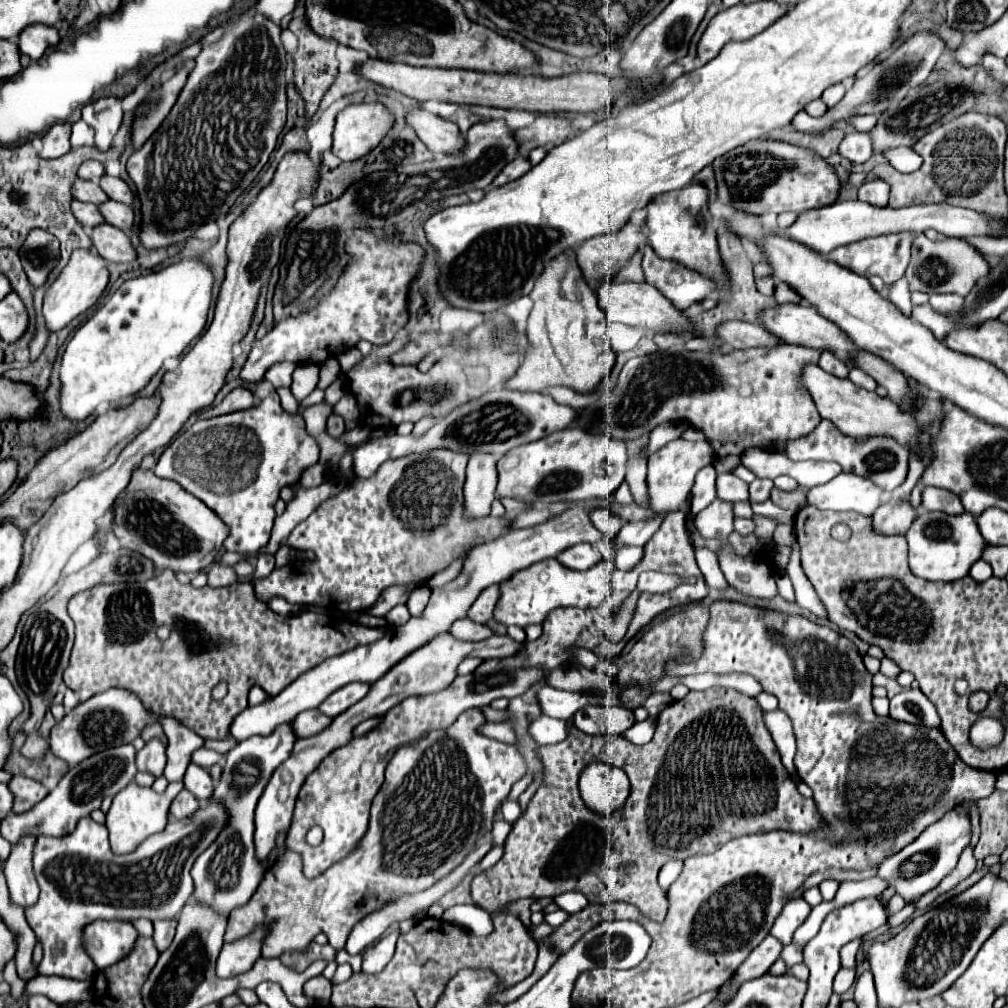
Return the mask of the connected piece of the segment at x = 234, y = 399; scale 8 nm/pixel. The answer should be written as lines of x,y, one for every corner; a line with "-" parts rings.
238,386
238,388
234,388
234,390
226,396
226,400
222,400
222,402
216,404
216,406
206,408
200,416
202,416
202,418
216,418
216,416
222,416
222,414
246,410
246,408
250,408
252,404
254,404
254,394
252,394
252,390
248,390
248,388
244,388
244,386

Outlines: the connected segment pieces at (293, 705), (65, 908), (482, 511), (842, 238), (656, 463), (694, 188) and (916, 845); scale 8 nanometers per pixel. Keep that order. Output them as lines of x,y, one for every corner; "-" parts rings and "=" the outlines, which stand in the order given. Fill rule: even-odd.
568,508
560,516
550,518
544,524
538,524
534,528
510,530
502,538
496,538
482,546
472,548
462,564
460,574
452,582
444,584
442,588
432,590
430,602
420,616
416,616
416,618
412,616
402,626
390,626
378,642
358,646
358,650
348,650
346,654
340,654
338,658
328,658
326,662
318,664
314,670
308,670
306,674
302,674
302,678
296,678
282,694
270,698
268,702
264,702
260,706
246,708
242,714
238,714
238,718
234,718
230,736
236,740
246,740
254,734
270,734
278,724
292,722
300,712
318,708
334,690
338,690
350,682
374,684
392,666
396,666
396,662
404,660
418,648
426,646
438,634
450,632
450,626
456,620
466,618
468,608
474,604
474,600
480,596
480,592
484,588
504,582
504,578
510,578
514,572
528,568
534,562
540,562
546,558
556,558
562,550
566,550
574,544
588,542
588,544
596,546
604,538
604,534
588,520
588,512
590,510
586,510
586,508
=
210,798
190,818
170,820
168,826
146,838
136,852
116,856
108,844
108,830
92,818
80,818
76,830
62,836
40,836
34,850
34,872
40,898
24,910
36,938
42,940
42,974
56,974
74,980
94,980
94,962
82,948
82,928
94,920
134,920
134,918
176,918
194,884
190,868
196,858
226,828
226,808
=
486,452
470,454
466,468
466,514
470,518
484,518
490,514
496,492
496,458
=
838,200
832,206
826,206
822,210
810,210
798,216
798,220
780,232
780,236
790,238
798,244
804,244
806,248
828,254
830,250
838,246
846,246
864,238
882,236
882,234
894,234
904,230
914,230
914,234
922,234
928,228
934,228
946,236
992,236
994,230
998,230
1002,222
992,222
988,218
982,218
982,214
974,214
974,210
966,210
960,206
950,206
946,202
940,204
924,204
924,206
904,206
904,208
890,208
890,206
872,206
868,202
860,200
=
672,440
658,452
648,458
648,492
650,492
650,508
654,512
672,512
680,510
680,506
690,496
694,476
702,466
712,464
714,450
706,440
702,442
688,442
688,440
=
692,182
682,190
658,194
646,206
646,228
650,232
650,246
660,258
674,258
678,264
698,270
708,278
718,278
722,286
728,282
724,264
716,246
716,226
708,212
708,190
700,182
=
956,806
942,820
928,826
910,846
886,858
878,868
878,876
888,880
890,886
896,888
896,894
900,894
906,902
918,900
922,894
936,888
940,880
956,868
962,850
970,844
970,838
972,838
970,816
964,812
962,806

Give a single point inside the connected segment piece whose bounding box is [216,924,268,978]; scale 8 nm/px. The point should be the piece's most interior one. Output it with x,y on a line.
236,957

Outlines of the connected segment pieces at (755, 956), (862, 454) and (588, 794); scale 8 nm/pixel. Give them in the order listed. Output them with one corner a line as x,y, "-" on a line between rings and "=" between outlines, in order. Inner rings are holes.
766,936
762,940
762,944
758,948
754,948
750,952
750,956
738,966
738,970
734,972
734,978
732,978
732,994
730,996
724,996
722,994
722,988
718,988
714,1000
722,1000
722,1002
730,1002
732,996
738,992
740,984
746,982
746,980
752,980
752,978
758,978
762,974
766,974
770,970
770,966
778,960
782,952
782,944
774,938
774,936
=
820,420
820,424
814,428
814,432
786,442
786,448
782,454
794,462
800,460
826,460
836,462
842,466
844,472
854,472
870,478
876,486
882,486
886,492
892,492
898,488
908,474
908,454
910,448
904,444
898,444
890,436
868,436
868,438
850,438
842,434
832,422
=
594,762
580,774
580,796
596,814
612,816
626,804
628,794
630,782
624,770

